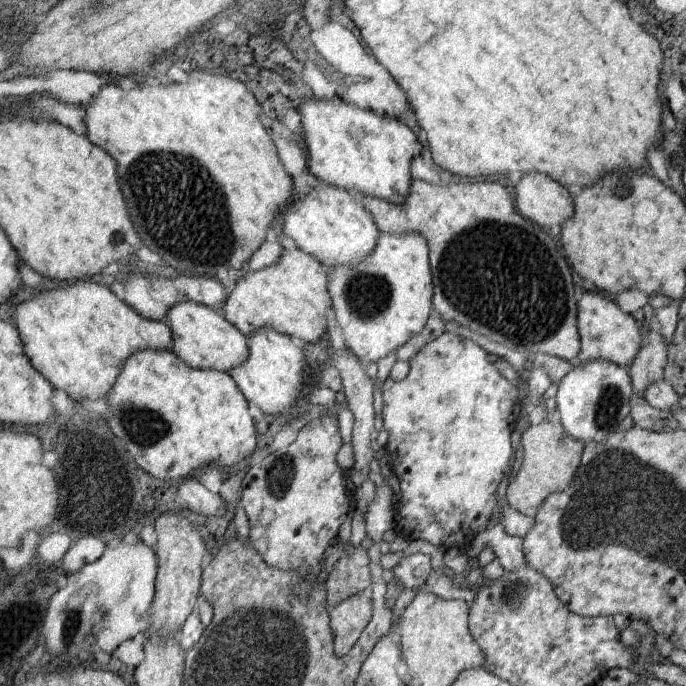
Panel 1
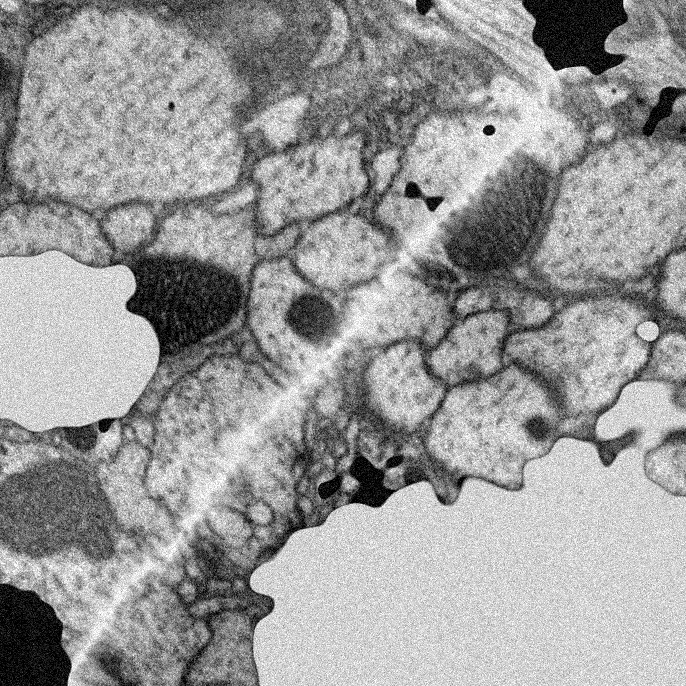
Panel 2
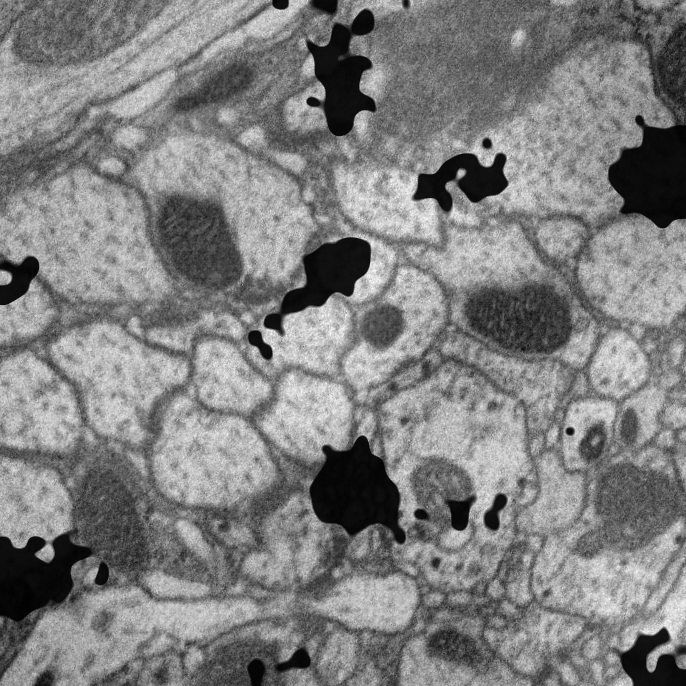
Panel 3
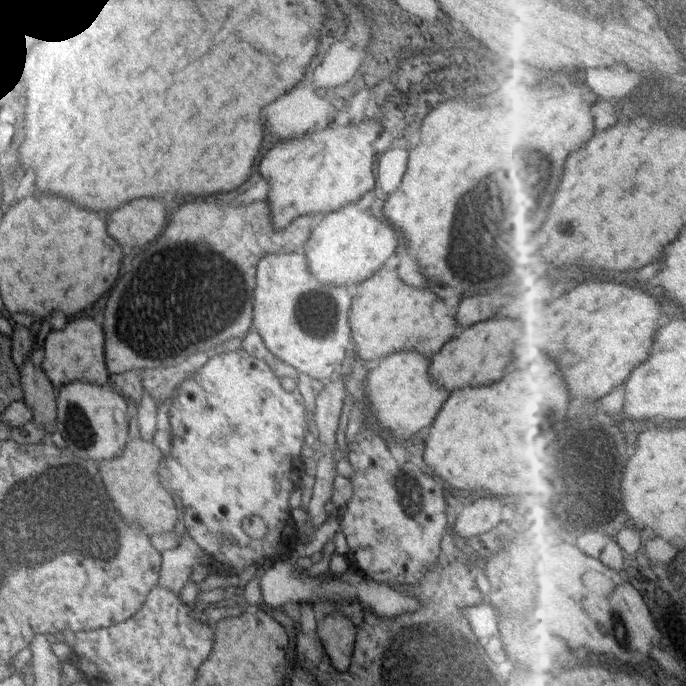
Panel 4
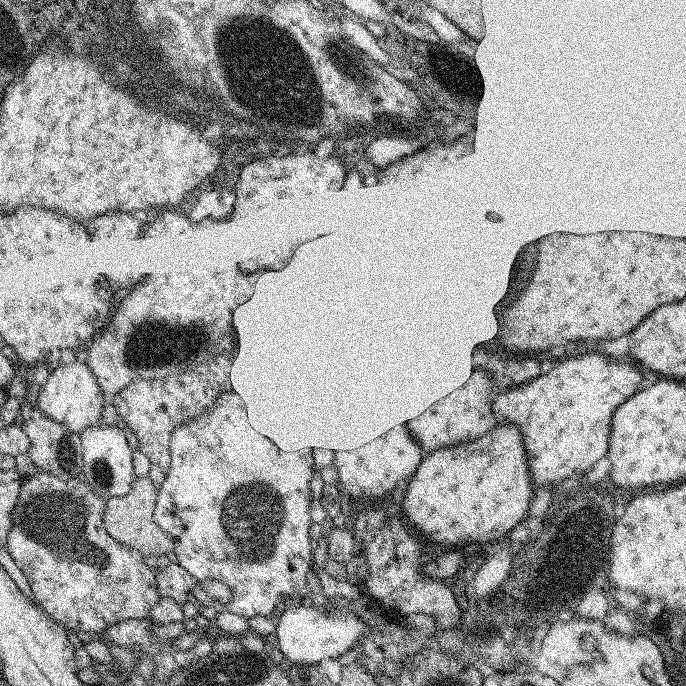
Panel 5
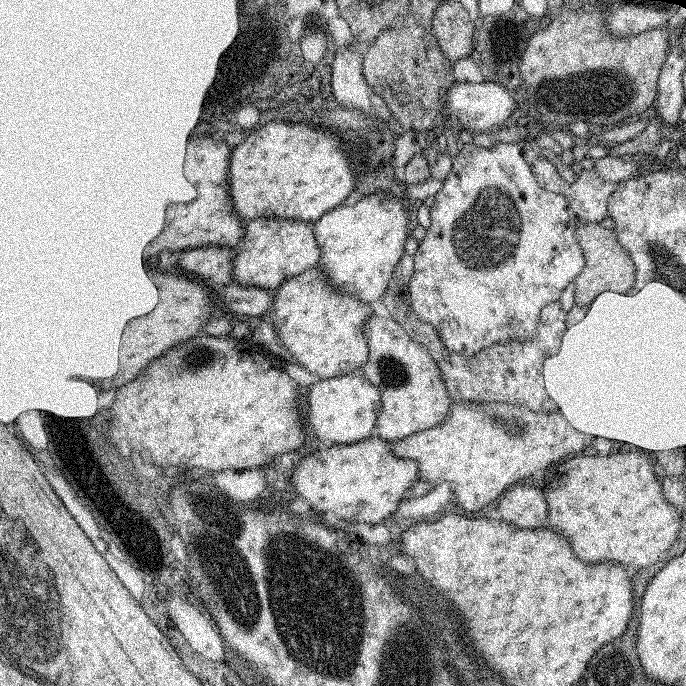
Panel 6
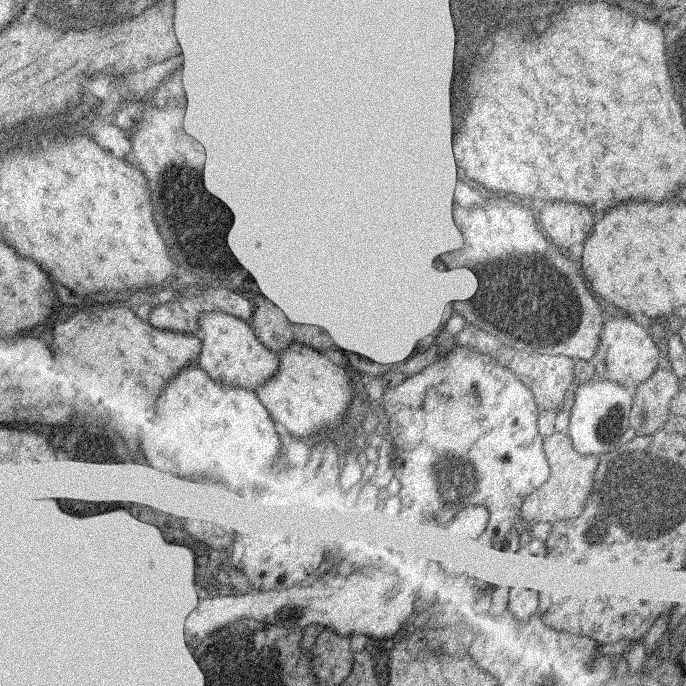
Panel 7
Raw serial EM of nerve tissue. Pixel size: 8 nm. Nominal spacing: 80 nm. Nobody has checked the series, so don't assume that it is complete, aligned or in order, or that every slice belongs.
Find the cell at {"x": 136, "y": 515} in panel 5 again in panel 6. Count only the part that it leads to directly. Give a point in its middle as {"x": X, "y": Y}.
{"x": 608, "y": 266}

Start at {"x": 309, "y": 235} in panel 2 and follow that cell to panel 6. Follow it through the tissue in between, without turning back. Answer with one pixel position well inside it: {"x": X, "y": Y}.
{"x": 343, "y": 408}

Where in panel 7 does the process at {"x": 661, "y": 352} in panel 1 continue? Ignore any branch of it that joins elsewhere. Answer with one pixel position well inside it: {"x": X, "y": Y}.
{"x": 649, "y": 411}

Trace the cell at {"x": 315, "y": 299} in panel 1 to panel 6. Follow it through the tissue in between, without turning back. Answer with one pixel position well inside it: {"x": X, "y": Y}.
{"x": 323, "y": 328}

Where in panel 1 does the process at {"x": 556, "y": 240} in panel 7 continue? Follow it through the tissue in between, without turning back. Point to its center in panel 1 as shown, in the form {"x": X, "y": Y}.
{"x": 546, "y": 203}

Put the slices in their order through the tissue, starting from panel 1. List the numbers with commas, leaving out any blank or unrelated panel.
1, 4, 2, 7, 3, 5, 6

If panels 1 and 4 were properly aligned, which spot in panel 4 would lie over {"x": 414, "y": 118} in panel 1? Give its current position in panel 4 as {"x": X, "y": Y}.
{"x": 271, "y": 128}

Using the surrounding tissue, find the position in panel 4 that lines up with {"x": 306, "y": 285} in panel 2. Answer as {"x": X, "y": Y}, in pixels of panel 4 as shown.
{"x": 310, "y": 289}

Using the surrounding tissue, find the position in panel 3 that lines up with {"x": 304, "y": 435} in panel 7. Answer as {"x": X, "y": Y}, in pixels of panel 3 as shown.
{"x": 293, "y": 447}

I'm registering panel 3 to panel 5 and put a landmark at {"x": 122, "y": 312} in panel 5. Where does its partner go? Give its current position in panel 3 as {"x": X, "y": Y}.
{"x": 568, "y": 294}

